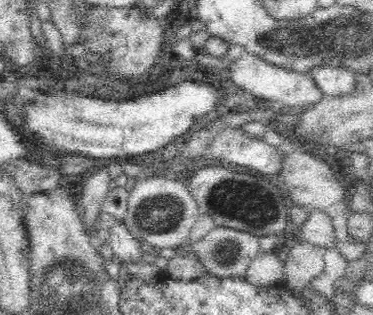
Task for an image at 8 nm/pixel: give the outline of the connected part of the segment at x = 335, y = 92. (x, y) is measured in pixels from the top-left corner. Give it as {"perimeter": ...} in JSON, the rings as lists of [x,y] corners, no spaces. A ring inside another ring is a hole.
{"perimeter":[[[315,64],[305,73],[313,79],[315,86],[319,88],[323,95],[339,96],[339,94],[351,92],[351,88],[353,88],[353,75],[344,66]]]}

